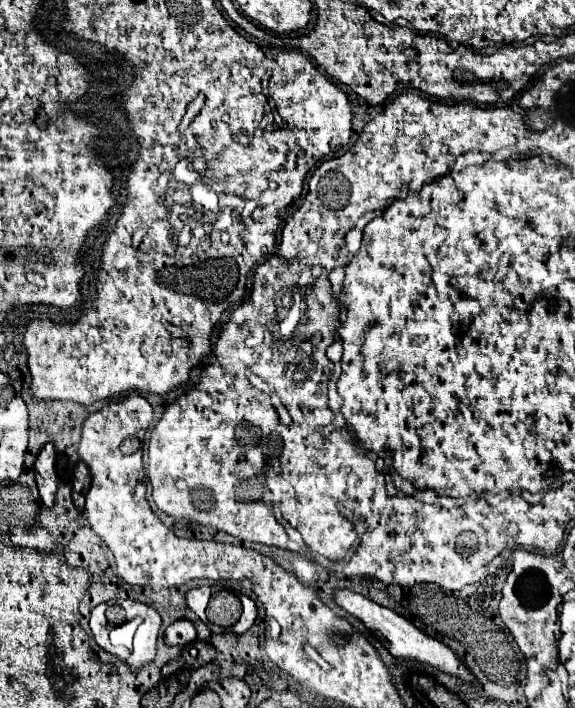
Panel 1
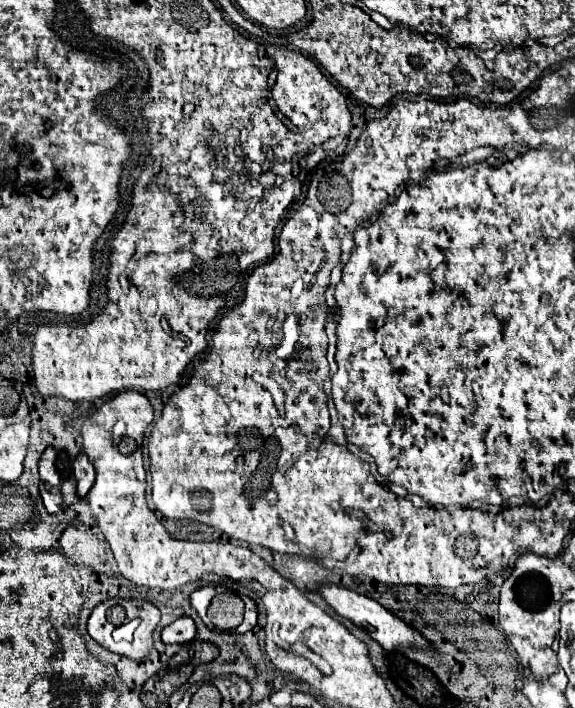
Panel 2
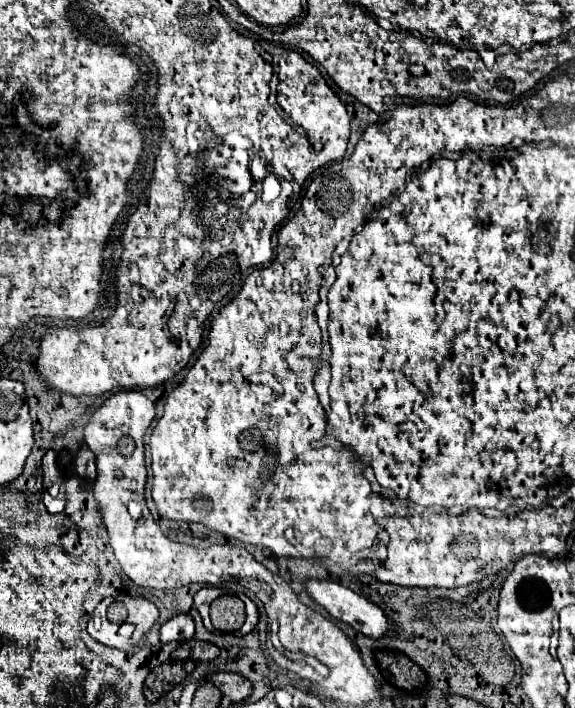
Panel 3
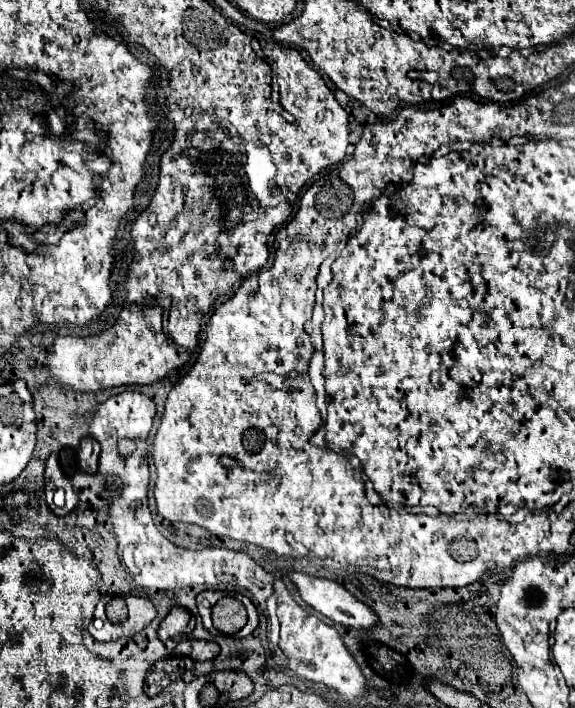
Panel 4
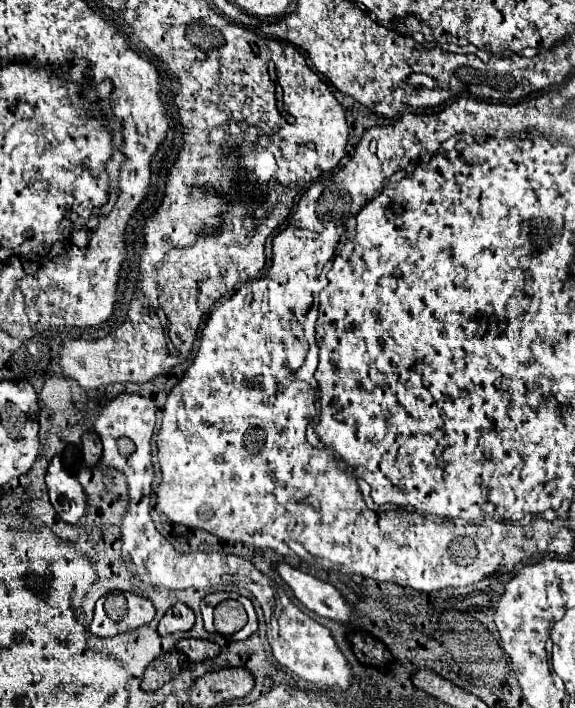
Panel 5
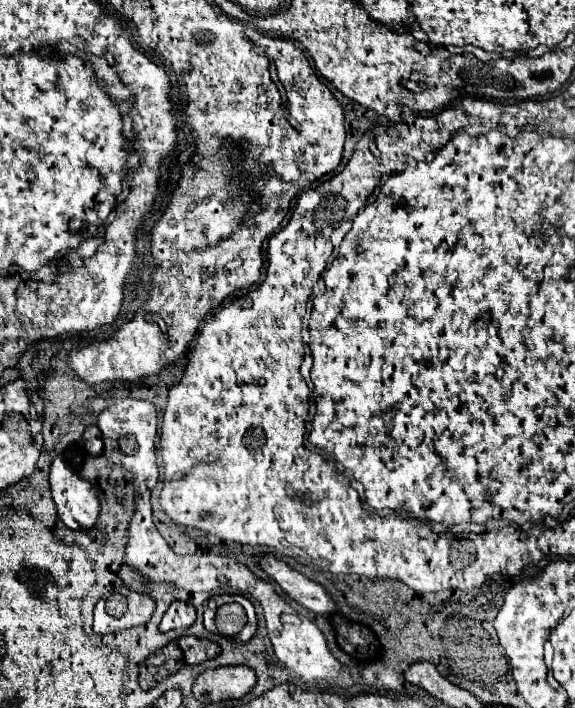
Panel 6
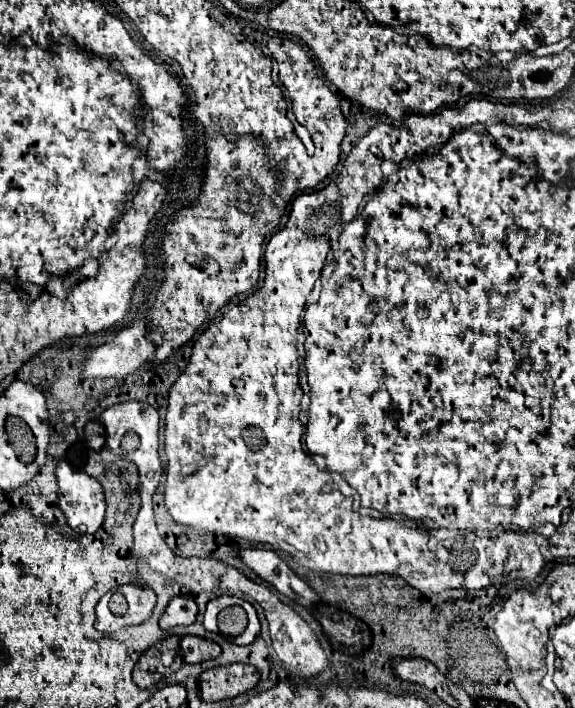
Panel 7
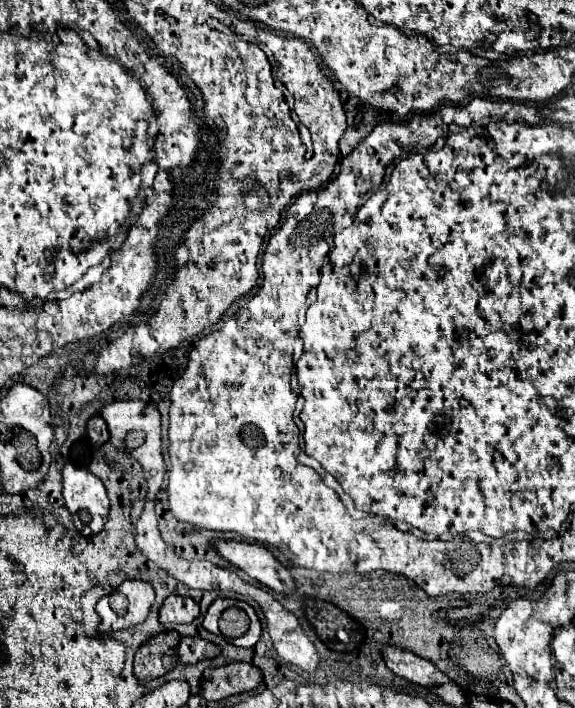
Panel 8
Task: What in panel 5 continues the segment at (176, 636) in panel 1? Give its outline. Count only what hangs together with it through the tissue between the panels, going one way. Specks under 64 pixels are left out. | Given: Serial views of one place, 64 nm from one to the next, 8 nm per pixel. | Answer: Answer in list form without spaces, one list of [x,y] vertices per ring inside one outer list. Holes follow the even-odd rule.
[[[174,604],[158,624],[158,634],[168,636],[180,630],[190,630],[194,626],[194,612],[186,604]]]

